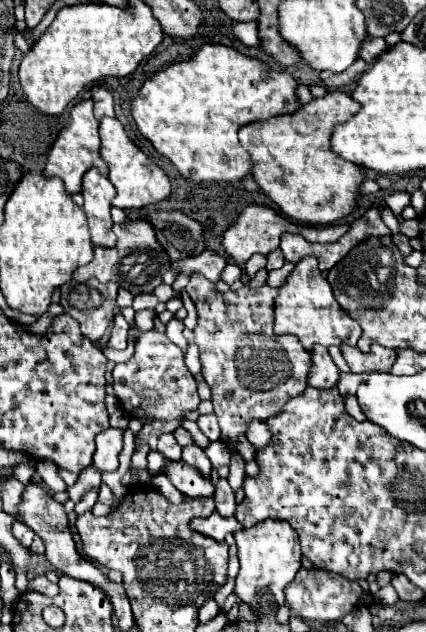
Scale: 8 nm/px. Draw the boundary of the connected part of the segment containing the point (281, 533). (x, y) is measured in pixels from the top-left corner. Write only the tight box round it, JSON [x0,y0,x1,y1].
[234,520,302,614]

